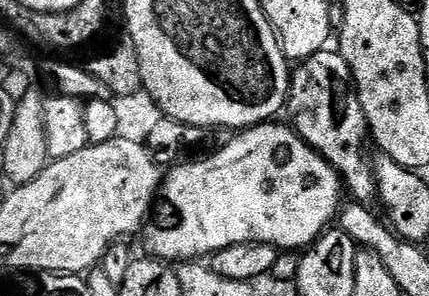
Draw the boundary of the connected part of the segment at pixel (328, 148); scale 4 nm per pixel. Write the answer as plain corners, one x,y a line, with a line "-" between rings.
321,51
310,55
291,70
286,102
286,114
288,113
286,121
314,152
321,153
326,159
326,163
330,163
330,167
334,167
334,171
340,177
343,188
351,200
372,203
377,200
376,175
372,172
369,158
367,156
364,158
364,139
366,141
370,135
368,120
362,111
360,96
346,59
338,51
328,52

